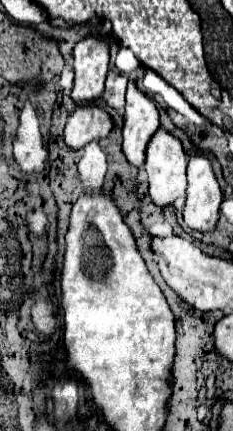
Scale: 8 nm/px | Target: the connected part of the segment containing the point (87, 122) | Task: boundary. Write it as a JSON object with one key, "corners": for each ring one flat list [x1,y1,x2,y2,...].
{"corners":[[77,107,75,113,69,115,63,137,65,145,73,151,83,149,91,141,101,141,109,135,113,127,111,117,99,107]]}

